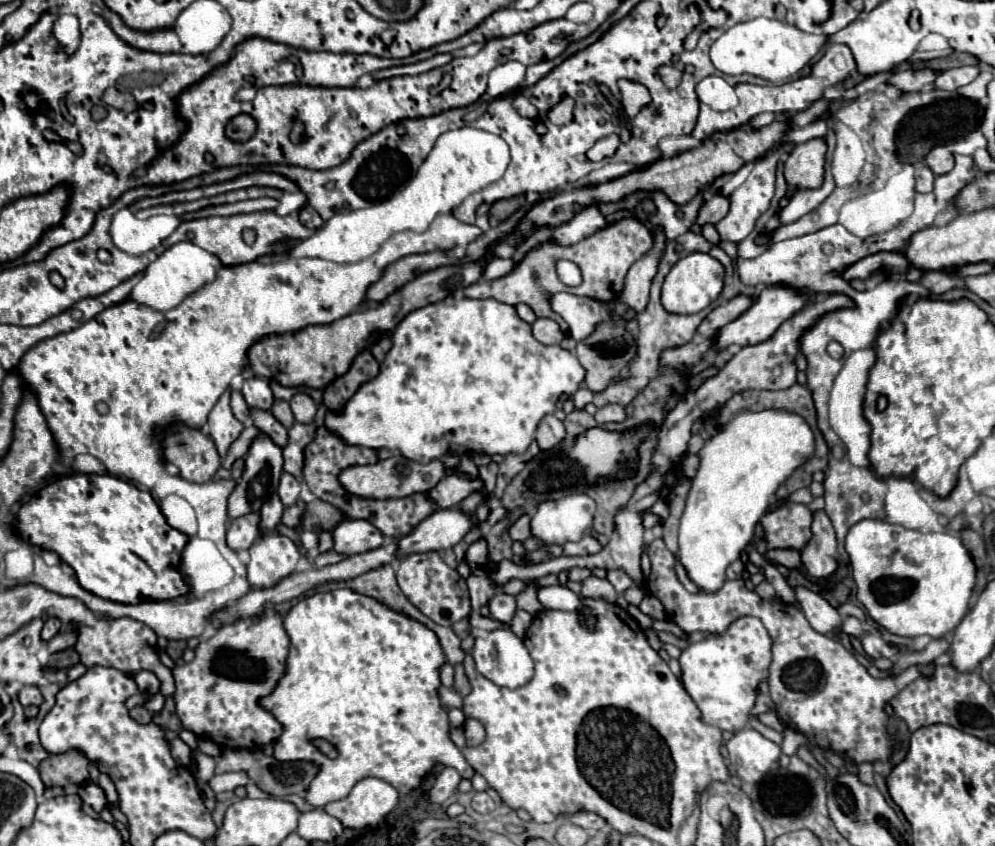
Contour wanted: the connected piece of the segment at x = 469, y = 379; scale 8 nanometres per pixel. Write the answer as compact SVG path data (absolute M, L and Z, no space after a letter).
M447 296L445 300L441 300L437 304L429 304L429 306L423 306L419 310L413 310L411 314L407 314L399 322L399 326L395 328L391 340L393 340L393 348L387 352L385 360L381 364L381 372L373 380L365 382L355 392L355 396L349 400L349 404L343 408L341 414L329 412L327 420L325 420L325 426L331 432L337 432L337 436L341 436L347 444L369 446L369 448L375 448L375 450L379 450L379 448L399 450L401 456L405 456L409 460L415 460L415 462L421 462L421 464L427 464L429 460L435 460L435 458L443 458L447 454L463 456L463 454L471 454L471 452L483 452L483 454L489 454L489 456L493 456L493 454L503 454L505 456L505 454L525 452L535 438L535 430L537 430L537 424L541 422L541 418L555 412L555 406L557 406L557 400L559 400L561 394L567 394L567 396L575 394L579 390L583 378L585 378L585 370L583 370L583 366L579 364L579 360L573 352L569 352L561 346L545 346L545 344L537 342L531 334L531 324L527 324L525 320L521 320L517 316L515 306L497 302L495 298L471 300L471 298Z

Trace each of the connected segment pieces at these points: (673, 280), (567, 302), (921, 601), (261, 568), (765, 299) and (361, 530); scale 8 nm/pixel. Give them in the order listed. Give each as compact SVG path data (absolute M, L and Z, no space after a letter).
M703 252L689 254L689 256L681 258L671 268L671 272L665 276L665 282L661 288L661 304L671 314L701 312L719 296L719 292L723 288L723 276L725 276L725 270L723 270L721 262L717 262L709 254L703 254Z
M559 292L551 300L553 310L567 322L569 336L573 336L577 342L589 336L593 332L597 320L601 320L601 302L585 296L575 296L567 292Z
M869 518L869 520L861 520L853 528L849 528L849 534L847 534L847 540L845 540L845 550L847 550L847 554L851 558L851 566L853 566L853 578L855 578L855 584L857 584L857 600L865 606L867 614L879 626L887 628L889 632L893 632L897 636L909 636L909 638L915 638L915 636L921 636L921 634L929 634L933 638L943 638L949 632L953 632L955 626L967 614L969 598L973 596L973 586L975 586L975 564L973 564L973 560L971 560L971 556L969 556L969 552L963 546L959 536L949 534L949 532L927 532L927 534L923 534L919 530L907 530L899 524L889 524L887 520L881 520L881 518Z
M277 532L259 536L249 548L249 554L251 562L247 566L247 580L253 588L275 586L295 570L295 564L301 558L297 546Z
M771 286L771 288L765 288L753 302L753 306L743 312L737 320L729 322L727 326L723 326L715 338L713 338L713 346L711 350L713 352L719 352L723 348L729 348L731 344L737 344L737 346L753 346L753 344L759 344L759 342L765 342L789 316L797 314L803 306L805 306L805 296L801 296L801 292L793 292L793 288L785 288L785 286Z
M343 520L333 530L333 540L335 540L333 550L345 556L375 550L385 542L383 534L367 520Z

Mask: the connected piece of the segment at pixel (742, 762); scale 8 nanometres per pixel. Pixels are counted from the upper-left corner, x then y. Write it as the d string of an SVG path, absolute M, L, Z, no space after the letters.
M753 728L735 732L727 750L737 776L745 782L759 782L781 756L781 748Z

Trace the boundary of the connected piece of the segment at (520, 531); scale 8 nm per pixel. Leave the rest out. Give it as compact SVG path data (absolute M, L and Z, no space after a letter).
M528 515L521 516L509 529L509 535L515 541L525 541L531 537L530 517Z

